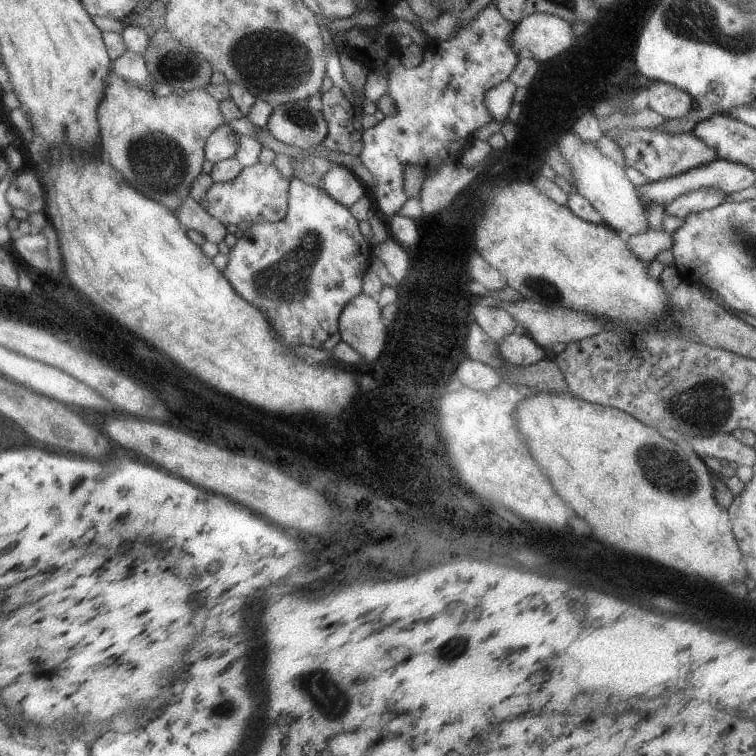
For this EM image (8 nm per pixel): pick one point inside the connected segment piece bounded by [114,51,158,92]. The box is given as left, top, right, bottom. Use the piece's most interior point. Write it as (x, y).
(134, 67)

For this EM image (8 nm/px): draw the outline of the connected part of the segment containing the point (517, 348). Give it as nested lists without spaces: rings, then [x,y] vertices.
[[[515,331],[500,342],[499,353],[509,364],[531,367],[546,358],[544,350],[523,331]]]

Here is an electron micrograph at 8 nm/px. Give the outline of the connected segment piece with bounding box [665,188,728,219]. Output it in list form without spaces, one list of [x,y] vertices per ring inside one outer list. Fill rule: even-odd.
[[[698,188],[698,190],[692,190],[688,194],[674,198],[670,204],[665,206],[665,212],[684,219],[688,214],[714,209],[726,203],[727,197],[728,194],[722,192],[720,188],[718,190],[716,188]]]

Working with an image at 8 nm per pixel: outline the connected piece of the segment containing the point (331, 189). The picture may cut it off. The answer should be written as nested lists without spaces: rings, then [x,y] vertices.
[[[333,164],[332,170],[324,176],[322,188],[350,208],[360,202],[369,189],[355,172],[340,164]]]

